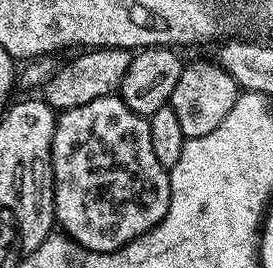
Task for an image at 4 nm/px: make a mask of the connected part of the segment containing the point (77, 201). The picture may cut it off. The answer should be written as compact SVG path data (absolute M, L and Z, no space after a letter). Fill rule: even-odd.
M116 94L107 97L99 97L95 101L87 101L87 105L72 107L66 111L60 112L57 116L57 125L55 127L55 137L53 138L53 209L55 219L58 224L61 223L64 234L68 236L74 244L81 247L89 247L90 252L98 251L118 251L128 243L146 235L152 231L157 224L162 223L165 214L169 208L169 171L159 161L155 161L155 153L151 150L151 129L149 120L144 115L136 115Z

